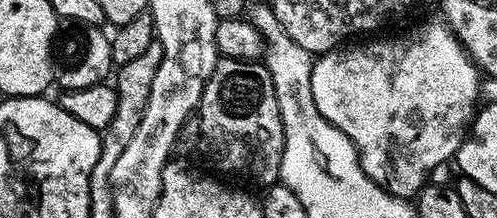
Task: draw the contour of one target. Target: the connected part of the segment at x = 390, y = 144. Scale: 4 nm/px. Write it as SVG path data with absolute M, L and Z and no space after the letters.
M442 21L423 23L416 31L411 31L408 35L401 36L400 39L375 39L372 43L359 43L356 47L351 46L340 46L338 49L329 51L326 55L320 55L314 60L313 73L311 74L313 101L317 101L317 109L321 113L321 117L325 117L334 127L341 129L341 133L345 133L345 137L349 137L349 141L359 153L359 168L376 185L388 191L390 195L395 195L398 199L414 200L428 182L434 166L447 163L463 143L463 137L473 118L473 112L480 102L481 72L476 67L475 62L468 57L467 50L457 41L455 34Z

